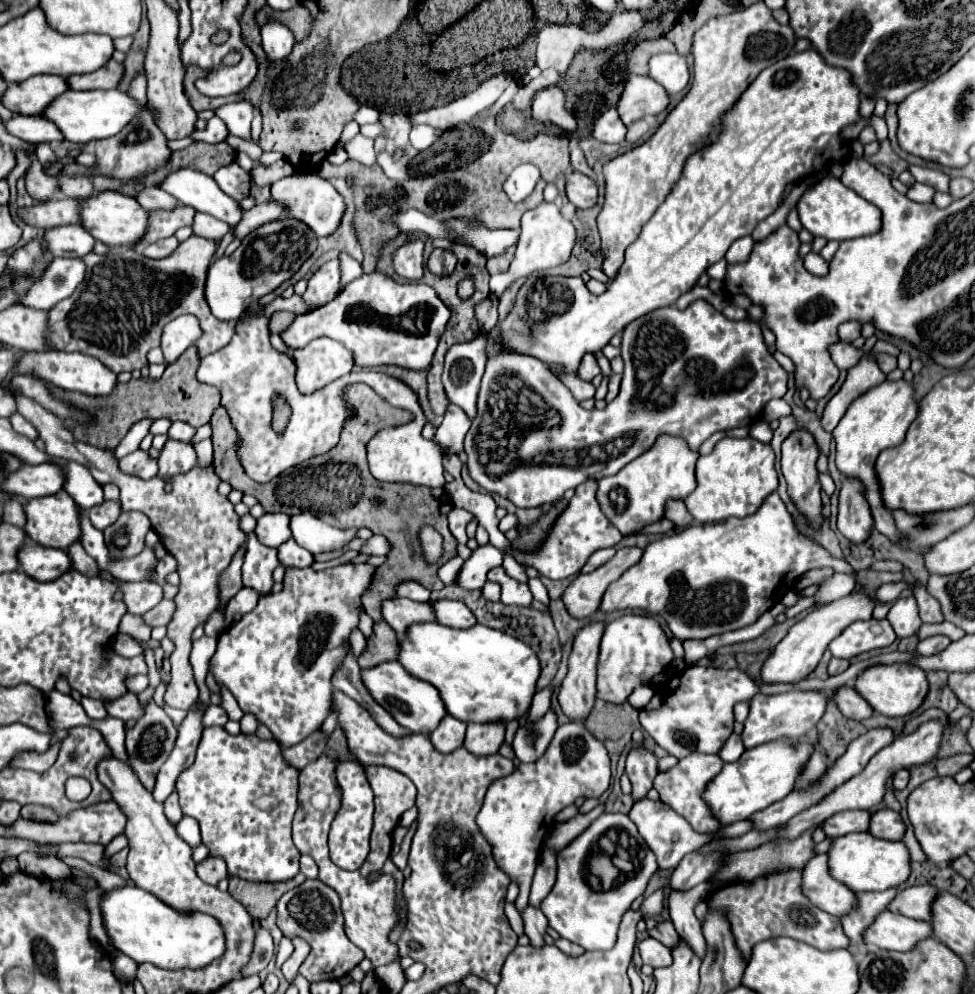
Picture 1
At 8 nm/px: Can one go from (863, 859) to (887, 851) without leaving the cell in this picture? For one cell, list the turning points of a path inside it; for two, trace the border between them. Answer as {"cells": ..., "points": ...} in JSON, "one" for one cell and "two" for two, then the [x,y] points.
{"cells":"one","points":[[875,851]]}

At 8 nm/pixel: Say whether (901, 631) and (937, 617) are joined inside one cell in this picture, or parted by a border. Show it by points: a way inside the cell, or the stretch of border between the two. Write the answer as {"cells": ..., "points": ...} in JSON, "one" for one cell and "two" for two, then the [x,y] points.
{"cells":"two","points":[[911,593],[916,597],[919,608],[919,615],[920,618],[923,620],[923,623]]}

